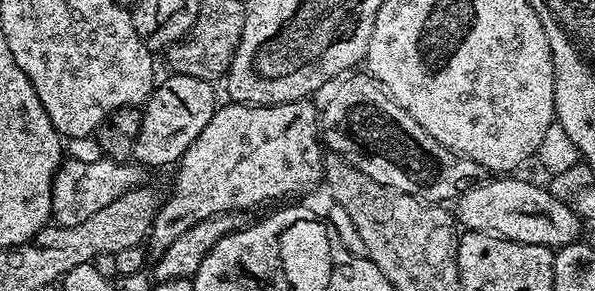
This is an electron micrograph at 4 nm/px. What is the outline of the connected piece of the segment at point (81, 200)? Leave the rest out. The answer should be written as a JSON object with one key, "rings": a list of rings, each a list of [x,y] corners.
{"rings":[[[71,159],[63,160],[59,170],[50,183],[50,212],[55,226],[73,227],[91,218],[96,211],[112,203],[135,186],[141,186],[144,179],[143,166],[137,163],[119,163],[103,159],[89,165]]]}

